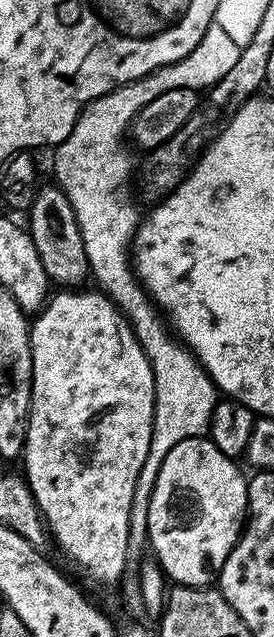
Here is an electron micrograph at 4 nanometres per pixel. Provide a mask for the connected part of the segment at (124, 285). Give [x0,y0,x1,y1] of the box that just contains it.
[52,21,240,621]

